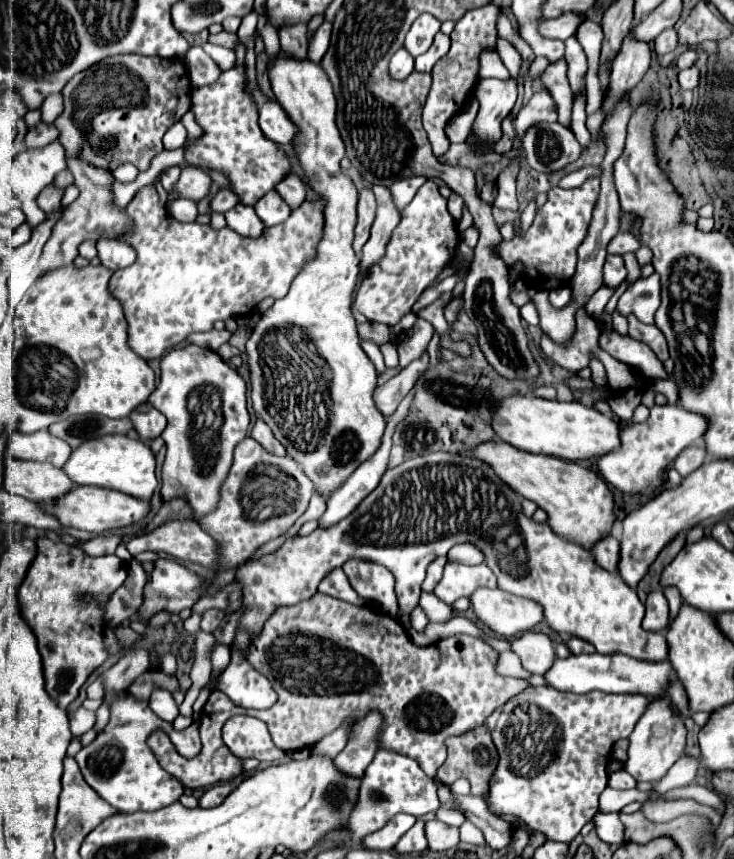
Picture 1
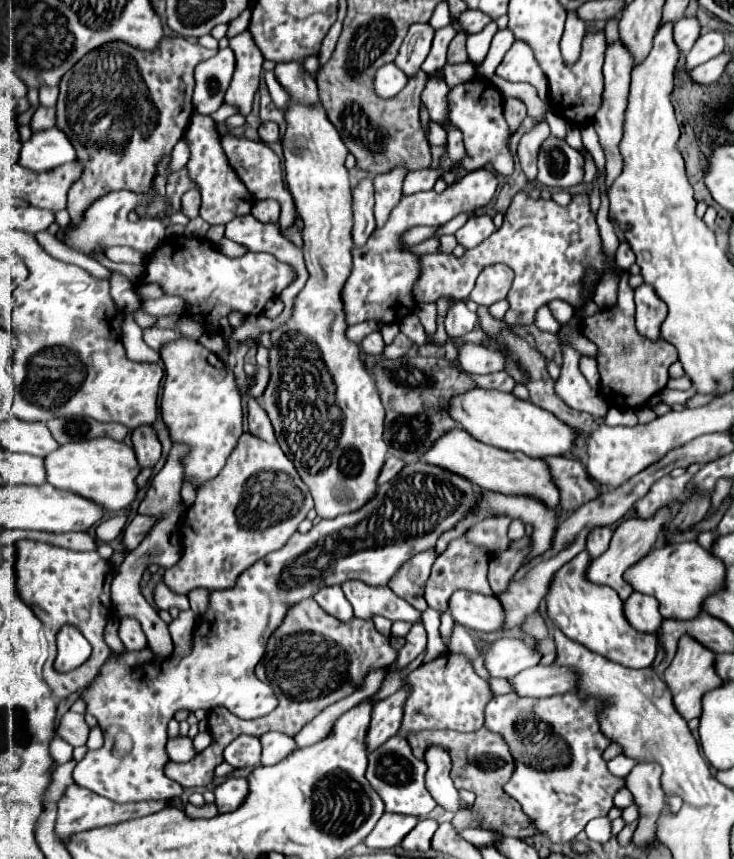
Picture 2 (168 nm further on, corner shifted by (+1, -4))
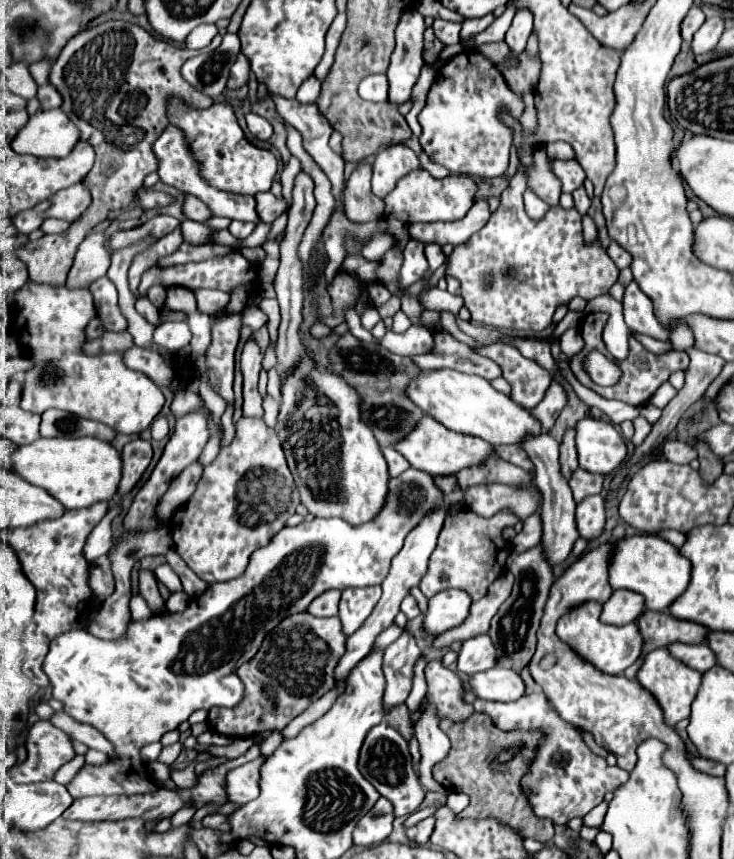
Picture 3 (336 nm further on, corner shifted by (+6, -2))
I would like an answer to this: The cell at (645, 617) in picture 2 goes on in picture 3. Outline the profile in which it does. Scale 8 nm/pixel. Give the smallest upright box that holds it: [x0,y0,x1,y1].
[601,589,645,625]

